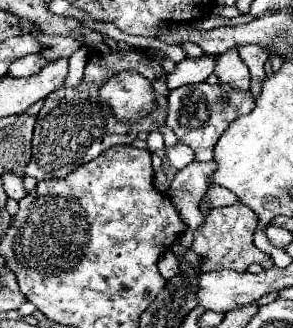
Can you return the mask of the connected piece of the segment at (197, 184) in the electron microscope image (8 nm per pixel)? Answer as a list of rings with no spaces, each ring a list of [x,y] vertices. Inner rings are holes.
[[[214,161],[208,163],[190,163],[188,167],[180,169],[174,177],[168,197],[176,211],[180,213],[180,219],[186,223],[186,227],[192,231],[202,225],[202,213],[198,209],[198,203],[202,201],[208,185],[210,185],[210,171],[214,171]]]

